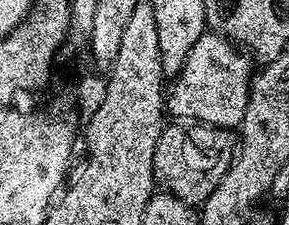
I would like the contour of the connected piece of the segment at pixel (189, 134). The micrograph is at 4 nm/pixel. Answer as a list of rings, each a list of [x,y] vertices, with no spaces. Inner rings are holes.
[[[190,124],[186,131],[173,134],[170,128],[163,129],[156,144],[154,157],[154,180],[165,193],[174,194],[180,200],[201,204],[220,184],[224,172],[234,163],[236,134],[225,126]]]

